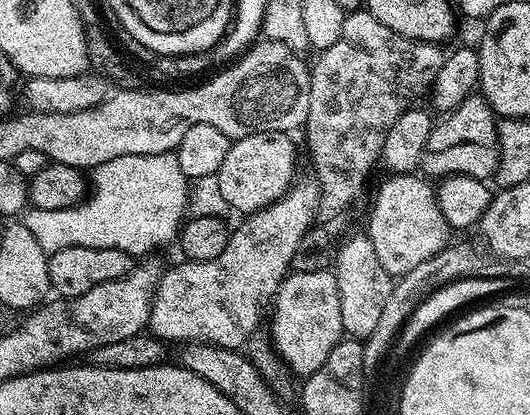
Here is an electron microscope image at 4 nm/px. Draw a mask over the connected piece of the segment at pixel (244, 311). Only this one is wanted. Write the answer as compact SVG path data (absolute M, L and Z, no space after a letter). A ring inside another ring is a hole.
M307 175L307 177L299 176L291 185L289 191L276 203L272 203L268 208L261 209L258 213L249 214L236 228L231 232L230 241L224 247L224 251L220 251L220 255L216 255L216 259L204 259L203 261L191 261L189 259L179 260L179 265L174 265L165 270L162 274L162 279L158 284L158 291L154 294L154 302L150 308L150 324L149 332L153 336L158 337L167 343L175 343L174 341L182 341L181 343L201 343L204 345L219 345L225 349L241 350L257 334L258 324L262 321L262 300L273 298L278 292L282 281L291 272L294 264L294 256L296 255L296 243L300 243L300 239L312 226L315 224L318 214L318 205L321 203L321 191L315 178Z

